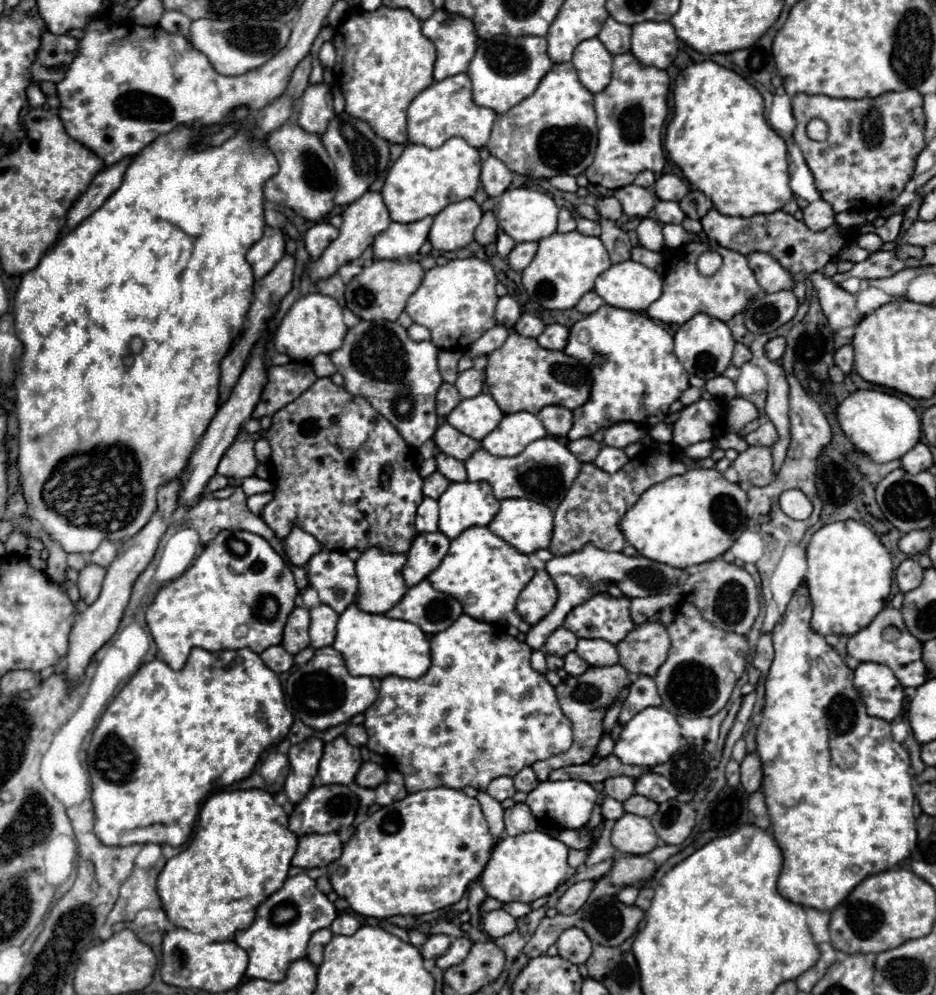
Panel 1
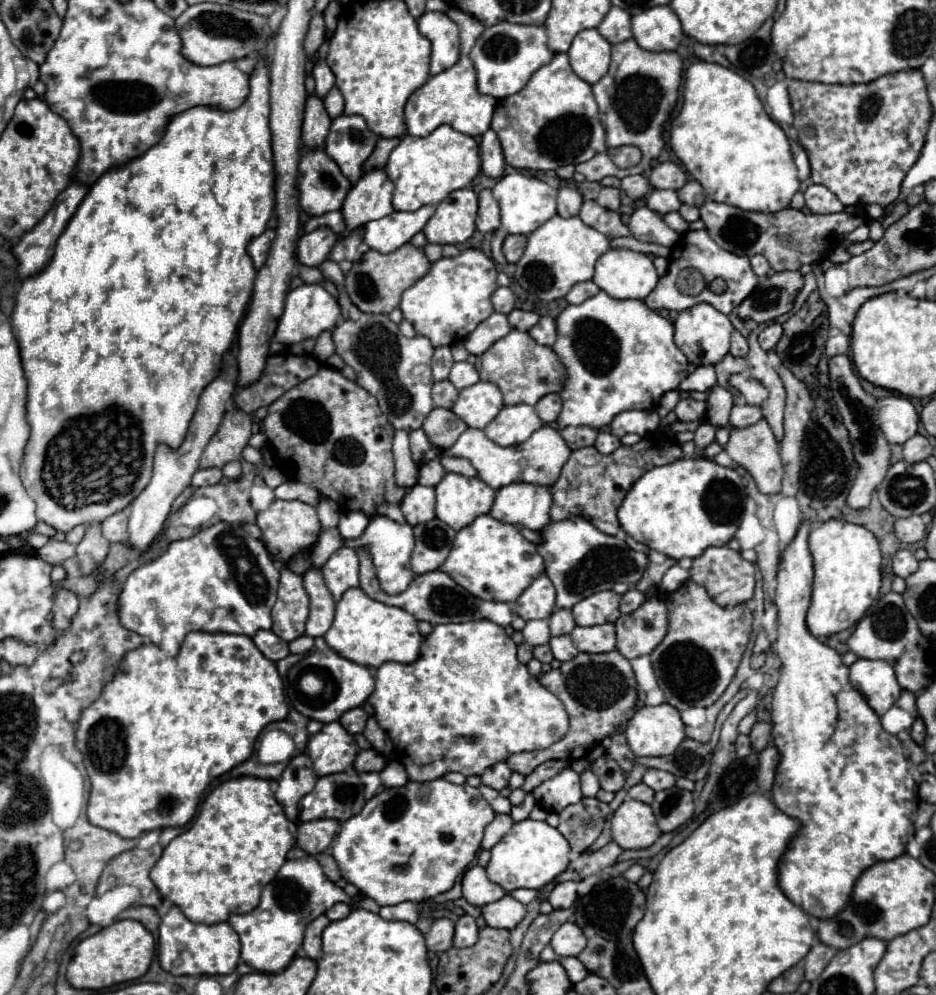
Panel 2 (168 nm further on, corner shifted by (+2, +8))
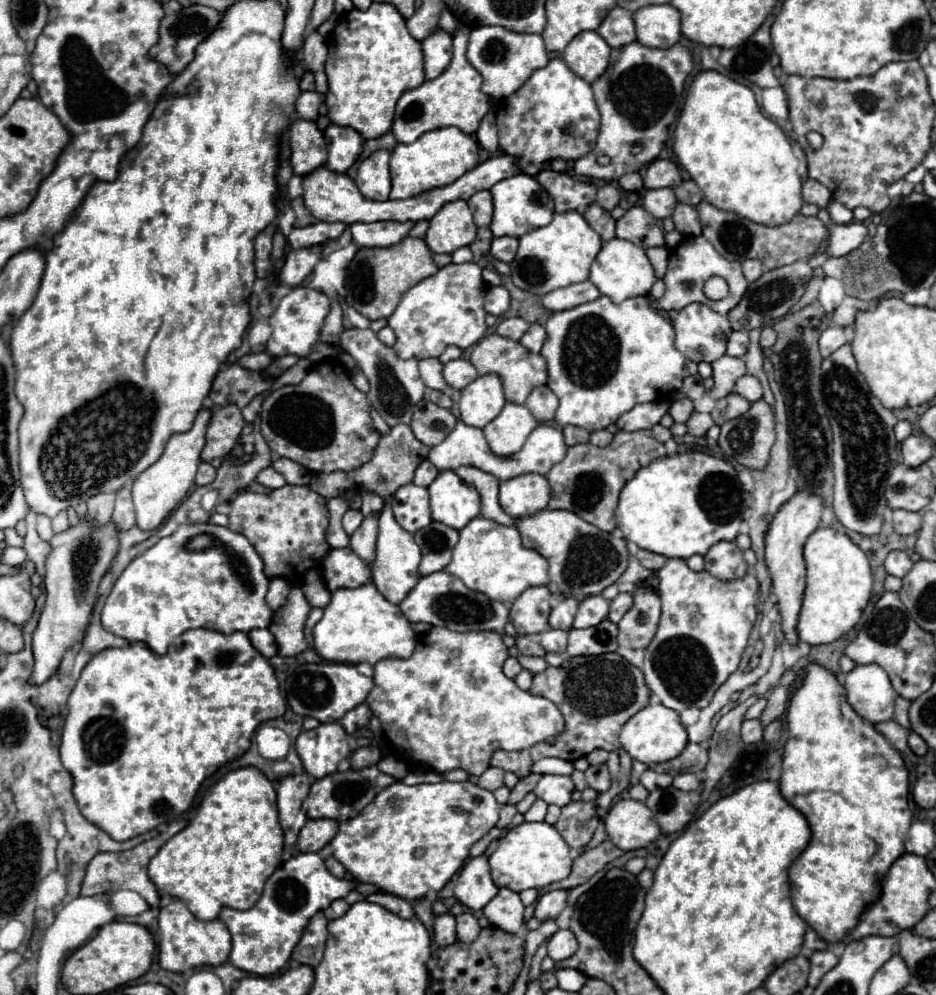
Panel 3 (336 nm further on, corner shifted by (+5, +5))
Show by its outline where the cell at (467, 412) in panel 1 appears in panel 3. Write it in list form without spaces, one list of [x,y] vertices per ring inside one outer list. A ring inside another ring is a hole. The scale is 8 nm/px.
[[[487,374],[479,376],[475,382],[471,382],[467,388],[461,390],[459,410],[461,420],[469,426],[483,428],[491,420],[497,418],[501,408],[505,406],[505,394],[499,376]]]

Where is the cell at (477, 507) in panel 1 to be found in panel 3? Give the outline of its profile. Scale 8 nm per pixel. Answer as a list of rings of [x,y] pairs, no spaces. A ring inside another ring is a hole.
[[[453,470],[441,472],[429,484],[431,516],[435,522],[461,530],[469,520],[479,516],[479,494],[465,484]]]

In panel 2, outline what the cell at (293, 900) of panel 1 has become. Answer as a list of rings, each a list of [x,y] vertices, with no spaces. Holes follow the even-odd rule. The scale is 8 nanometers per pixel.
[[[314,857],[286,861],[276,879],[264,887],[260,901],[262,903],[246,915],[230,915],[228,923],[240,935],[242,961],[262,973],[280,973],[286,969],[302,945],[306,925],[324,915],[332,905],[344,901],[355,907],[355,898],[348,897],[340,887],[328,881]]]

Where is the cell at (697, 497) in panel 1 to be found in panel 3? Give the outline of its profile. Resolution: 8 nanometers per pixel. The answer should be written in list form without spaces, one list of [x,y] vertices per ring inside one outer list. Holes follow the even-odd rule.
[[[677,452],[673,456],[663,456],[641,468],[621,490],[617,506],[617,526],[623,538],[635,542],[639,548],[663,554],[667,558],[691,558],[693,554],[705,556],[707,550],[721,540],[735,540],[741,526],[743,510],[743,488],[737,478],[737,470],[721,458],[709,456],[705,452]]]

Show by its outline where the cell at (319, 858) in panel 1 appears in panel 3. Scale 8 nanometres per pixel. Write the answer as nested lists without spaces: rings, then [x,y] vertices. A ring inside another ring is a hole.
[[[321,818],[321,820],[307,820],[303,830],[299,832],[297,846],[301,852],[319,852],[337,832],[337,820]]]

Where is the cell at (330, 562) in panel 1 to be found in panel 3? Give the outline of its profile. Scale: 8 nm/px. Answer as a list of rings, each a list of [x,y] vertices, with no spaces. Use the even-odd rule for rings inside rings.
[[[351,548],[331,550],[321,560],[321,574],[327,588],[357,588],[371,580],[371,568]]]

